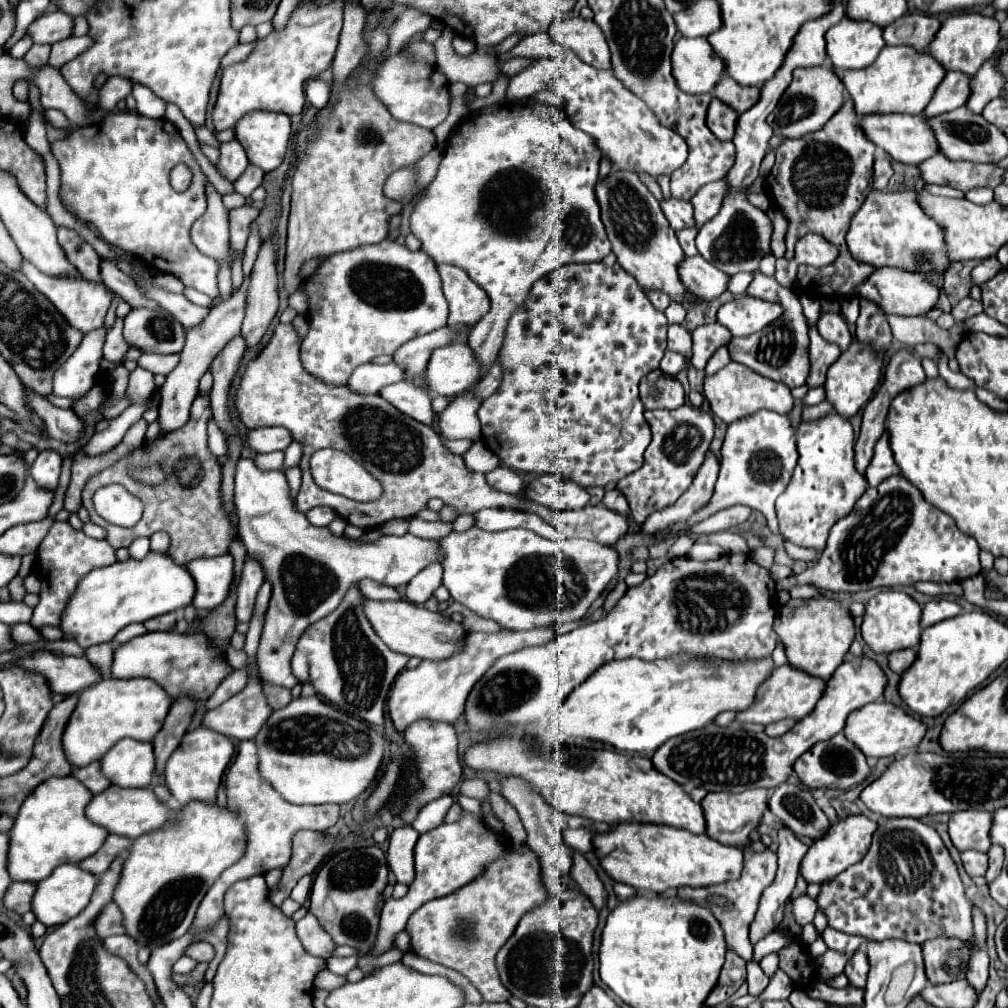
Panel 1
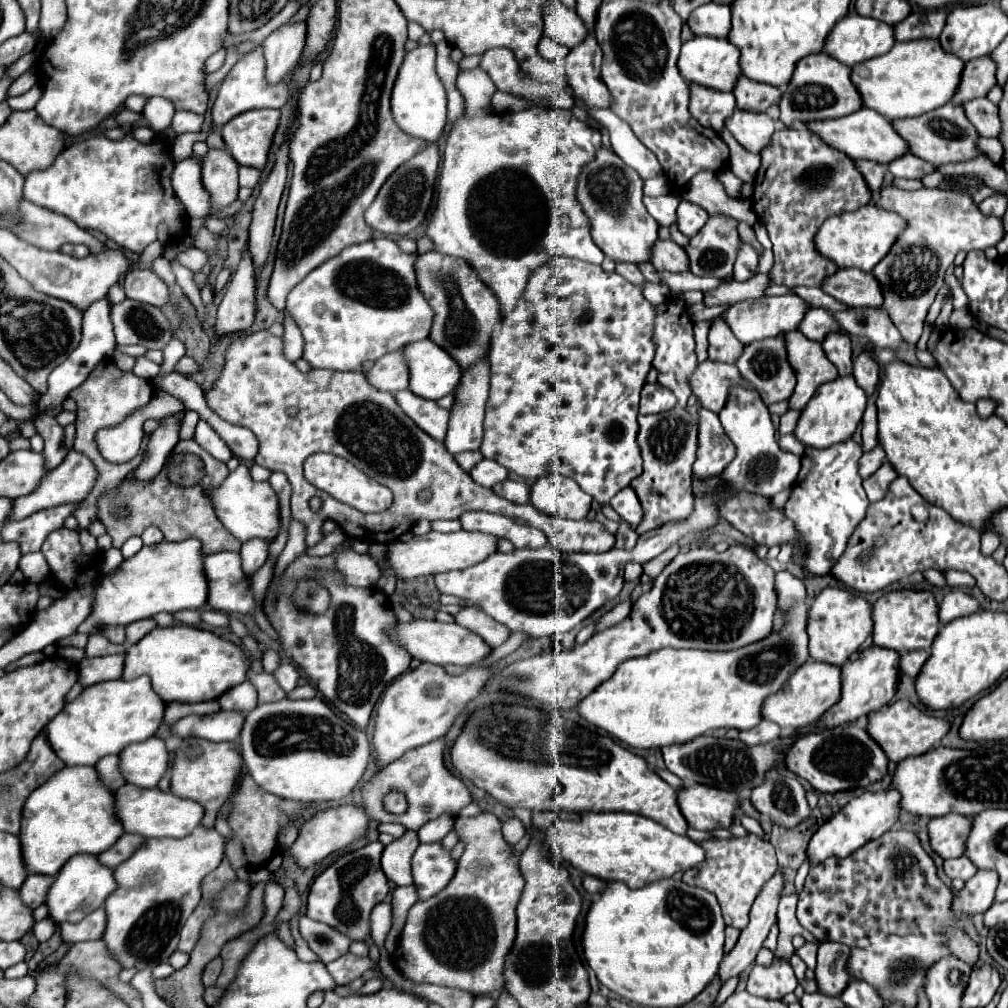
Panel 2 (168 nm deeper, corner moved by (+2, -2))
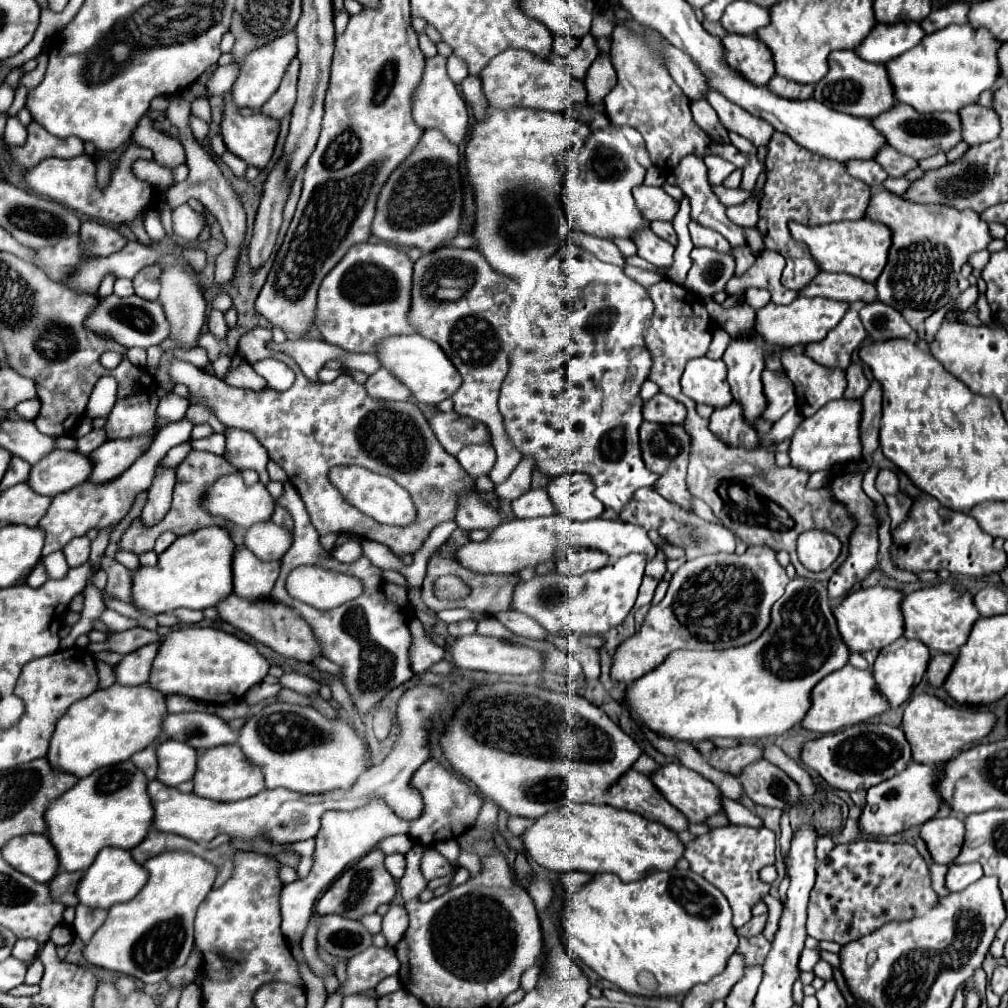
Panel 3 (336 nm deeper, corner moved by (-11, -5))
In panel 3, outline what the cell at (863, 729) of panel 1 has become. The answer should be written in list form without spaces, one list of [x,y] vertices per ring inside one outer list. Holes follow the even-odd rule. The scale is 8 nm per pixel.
[[[927,693],[915,695],[909,701],[905,715],[903,715],[903,731],[905,731],[907,741],[913,747],[913,761],[927,763],[927,765],[939,765],[939,767],[943,767],[949,759],[953,759],[965,747],[987,737],[993,731],[995,723],[997,723],[997,715],[993,713],[961,711],[937,699],[935,695],[927,695]]]

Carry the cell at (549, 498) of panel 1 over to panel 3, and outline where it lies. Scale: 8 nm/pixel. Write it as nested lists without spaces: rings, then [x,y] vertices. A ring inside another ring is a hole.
[[[565,473],[561,477],[553,477],[547,485],[549,499],[557,511],[573,521],[601,517],[605,507],[599,503],[599,499],[595,499],[593,491],[595,483],[585,473]]]

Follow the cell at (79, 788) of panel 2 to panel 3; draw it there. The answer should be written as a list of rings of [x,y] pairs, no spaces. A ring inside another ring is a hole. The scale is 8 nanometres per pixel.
[[[123,761],[97,769],[51,803],[45,821],[49,825],[47,835],[59,855],[59,867],[63,871],[85,871],[103,847],[133,849],[139,845],[147,837],[153,819],[147,783],[143,771],[139,771],[131,761]]]

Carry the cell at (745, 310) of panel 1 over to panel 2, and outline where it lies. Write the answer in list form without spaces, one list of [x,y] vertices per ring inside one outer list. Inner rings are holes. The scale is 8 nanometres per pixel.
[[[788,294],[788,296],[764,296],[764,300],[744,300],[744,302],[732,304],[722,314],[722,320],[726,320],[726,324],[730,326],[730,330],[734,332],[734,336],[742,344],[750,344],[754,340],[770,338],[770,336],[776,336],[780,332],[796,330],[800,320],[804,318],[806,310],[808,310],[808,304],[802,298],[794,296],[794,294]]]

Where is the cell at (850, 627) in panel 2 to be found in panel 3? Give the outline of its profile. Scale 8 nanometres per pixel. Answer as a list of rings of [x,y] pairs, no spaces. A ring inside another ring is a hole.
[[[867,587],[853,591],[847,595],[843,603],[835,607],[835,617],[839,631],[851,651],[869,651],[869,649],[881,649],[891,645],[895,639],[899,639],[905,631],[905,619],[901,613],[901,601],[905,593],[893,587]]]

